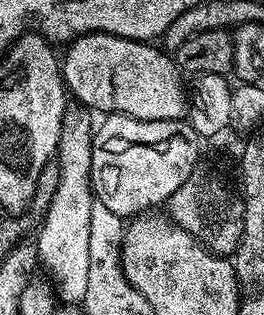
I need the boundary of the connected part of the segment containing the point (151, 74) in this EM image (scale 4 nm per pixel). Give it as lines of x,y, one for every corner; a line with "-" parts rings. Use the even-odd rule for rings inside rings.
88,32
71,41
62,52
65,89
73,101
81,100
85,109
97,108
100,114
133,116
139,120
185,119
186,84
180,81
182,73
175,59
156,46
105,32

